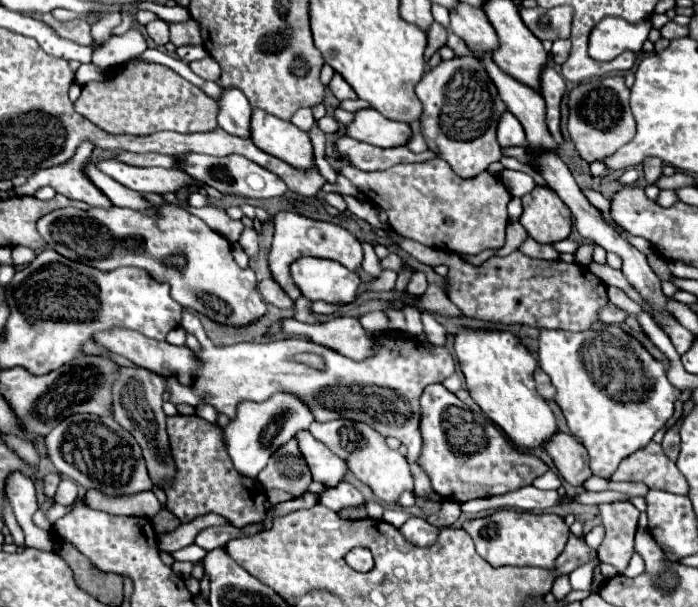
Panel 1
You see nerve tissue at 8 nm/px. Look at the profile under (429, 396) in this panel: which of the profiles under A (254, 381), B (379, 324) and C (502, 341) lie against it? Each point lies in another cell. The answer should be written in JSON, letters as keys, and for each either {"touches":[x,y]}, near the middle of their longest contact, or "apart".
{"A":{"touches":[420,410]},"B":"apart","C":{"touches":[505,434]}}

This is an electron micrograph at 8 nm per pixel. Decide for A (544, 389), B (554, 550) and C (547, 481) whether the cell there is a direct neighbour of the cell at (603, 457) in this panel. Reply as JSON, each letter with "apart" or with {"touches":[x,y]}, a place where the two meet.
{"A":{"touches":[550,380]},"B":"apart","C":"apart"}

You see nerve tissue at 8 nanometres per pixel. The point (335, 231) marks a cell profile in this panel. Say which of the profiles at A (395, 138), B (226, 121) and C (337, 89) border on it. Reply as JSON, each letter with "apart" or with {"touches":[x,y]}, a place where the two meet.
{"A":"apart","B":"apart","C":"apart"}

